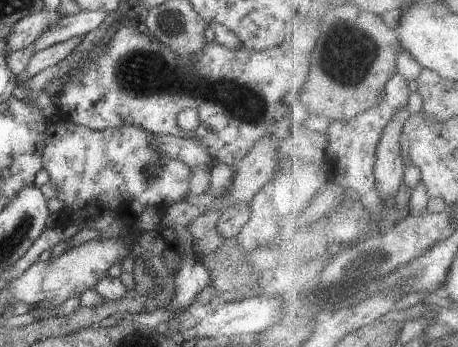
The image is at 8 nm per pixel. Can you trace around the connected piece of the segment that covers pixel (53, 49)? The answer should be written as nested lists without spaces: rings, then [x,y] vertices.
[[[73,36],[68,40],[53,44],[41,51],[33,52],[32,58],[23,74],[26,78],[32,78],[42,72],[48,66],[54,66],[64,60],[82,42],[84,36]]]

